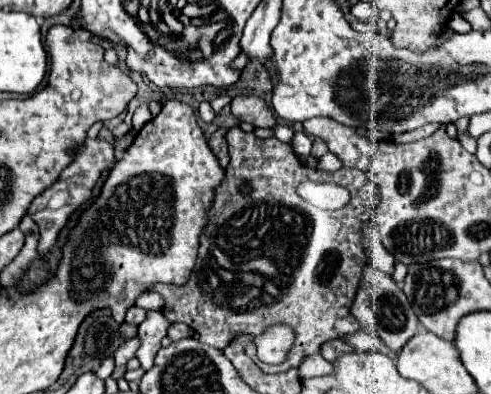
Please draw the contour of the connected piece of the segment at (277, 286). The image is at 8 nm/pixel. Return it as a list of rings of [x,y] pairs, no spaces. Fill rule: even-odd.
[[[233,127],[227,131],[225,139],[231,161],[225,169],[225,179],[221,181],[219,189],[215,189],[215,197],[207,213],[209,219],[201,233],[199,259],[189,275],[189,281],[185,285],[155,283],[151,289],[163,297],[165,305],[161,313],[169,323],[187,323],[191,329],[201,333],[205,345],[215,349],[225,349],[239,333],[261,335],[271,325],[289,325],[295,331],[295,343],[289,349],[285,363],[267,365],[259,361],[253,343],[249,343],[245,349],[245,353],[255,363],[261,363],[259,367],[265,373],[281,373],[289,367],[299,367],[303,357],[319,353],[319,347],[325,341],[359,329],[359,323],[355,317],[351,317],[349,307],[357,293],[363,267],[369,259],[361,239],[361,223],[371,217],[377,205],[377,187],[363,171],[357,169],[341,167],[335,173],[307,169],[297,159],[297,155],[293,155],[293,149],[287,143],[277,141],[277,137],[261,141],[253,133],[245,133],[239,127]],[[245,181],[251,185],[249,197],[239,193],[239,185]],[[303,181],[341,185],[351,193],[351,201],[339,211],[323,211],[321,207],[315,207],[297,195],[297,187]]]

